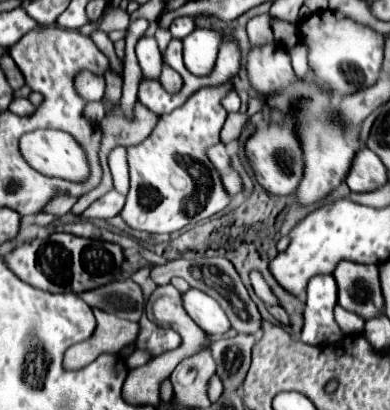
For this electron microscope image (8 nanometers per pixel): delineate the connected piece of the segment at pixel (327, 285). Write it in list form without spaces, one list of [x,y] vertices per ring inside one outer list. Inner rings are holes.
[[[313,276],[307,286],[307,306],[303,312],[301,340],[321,346],[335,344],[345,334],[335,322],[333,308],[337,304],[337,284],[333,276]]]

